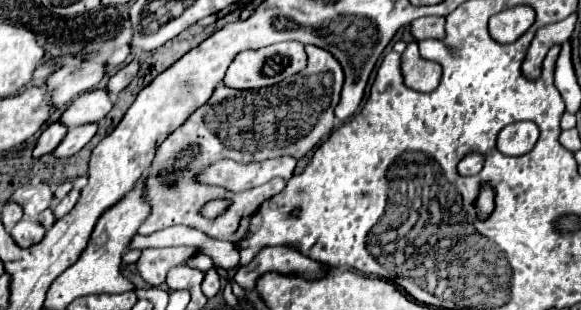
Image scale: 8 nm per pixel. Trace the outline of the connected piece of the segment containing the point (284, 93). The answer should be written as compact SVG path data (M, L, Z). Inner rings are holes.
M305 46L307 50L307 66L295 74L285 78L279 84L267 86L267 88L259 88L259 90L233 90L227 86L217 86L213 96L201 106L197 108L165 142L163 146L157 148L157 156L153 160L153 164L149 166L147 172L147 202L151 202L151 214L147 218L147 222L163 222L163 224L185 224L185 226L193 226L203 230L205 234L219 238L219 240L227 240L231 244L237 244L239 240L243 240L249 232L249 222L251 216L255 214L255 210L269 200L271 196L279 194L285 188L285 180L269 180L263 186L257 186L255 190L243 190L243 192L231 192L227 188L217 188L217 186L201 186L193 182L195 172L199 172L201 168L209 166L215 160L223 160L223 158L231 158L235 162L241 164L249 164L249 162L261 162L261 160L269 160L269 158L277 158L277 156L293 156L293 158L301 158L305 156L319 140L323 140L335 126L335 116L333 110L339 102L339 94L341 94L341 86L343 86L343 70L339 66L339 62L327 52L321 50L317 46ZM213 198L229 198L233 200L233 204L227 208L227 212L223 216L219 216L217 220L205 220L199 214L199 208Z

